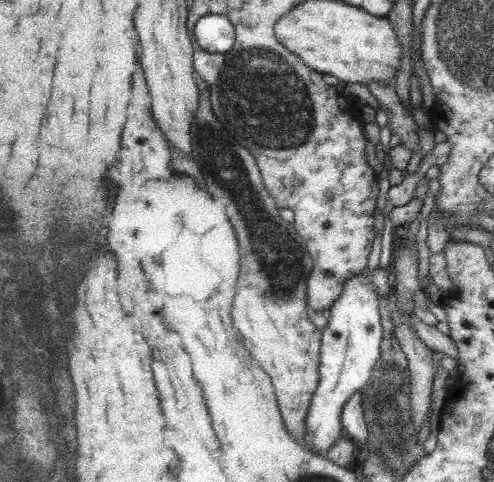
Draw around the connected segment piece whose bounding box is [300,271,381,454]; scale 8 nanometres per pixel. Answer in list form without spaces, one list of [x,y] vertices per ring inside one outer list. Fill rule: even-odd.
[[[359,272],[343,282],[337,300],[326,311],[327,326],[322,333],[320,352],[320,385],[309,402],[305,422],[305,438],[301,446],[315,454],[326,453],[339,437],[344,436],[340,414],[345,402],[369,380],[371,370],[379,358],[381,324],[374,286],[365,273]]]

